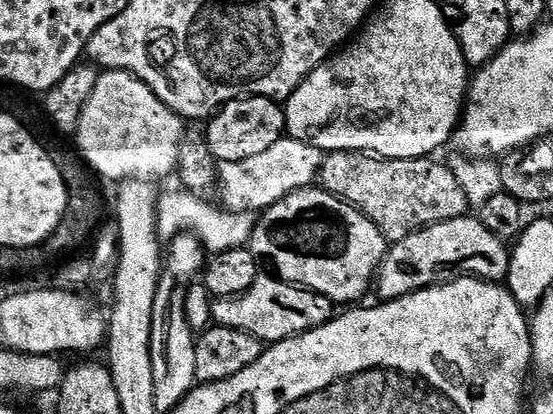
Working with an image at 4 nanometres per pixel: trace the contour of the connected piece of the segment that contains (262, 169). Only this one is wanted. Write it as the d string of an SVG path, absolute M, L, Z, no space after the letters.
M281 136L266 152L246 160L225 162L218 170L218 190L229 211L263 212L295 190L307 190L320 177L321 151L291 136Z

